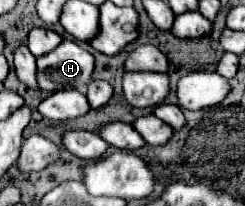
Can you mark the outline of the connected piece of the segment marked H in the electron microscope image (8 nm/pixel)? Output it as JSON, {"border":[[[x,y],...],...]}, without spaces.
{"border":[[[62,41],[54,51],[36,59],[38,85],[42,91],[54,93],[60,89],[84,91],[92,81],[94,57],[74,41]]]}

